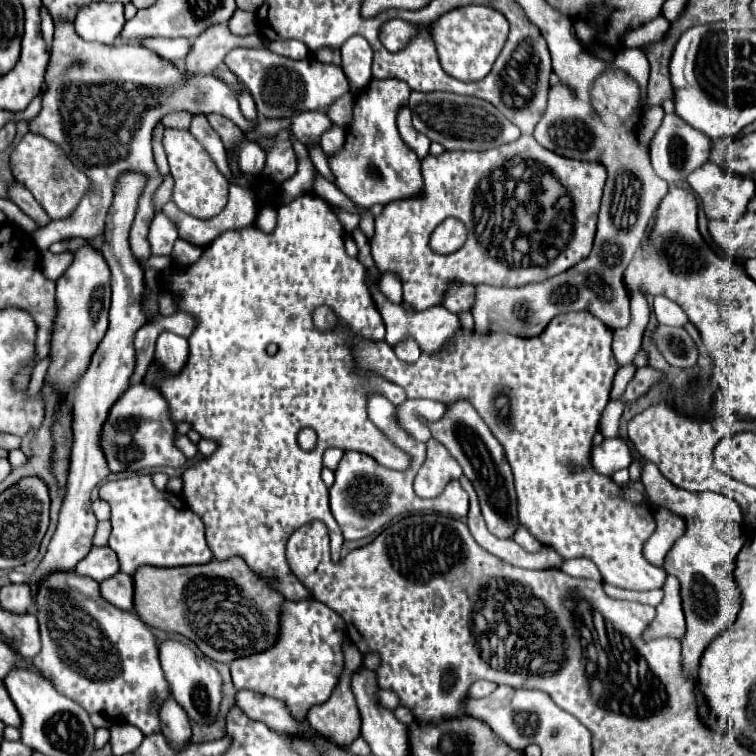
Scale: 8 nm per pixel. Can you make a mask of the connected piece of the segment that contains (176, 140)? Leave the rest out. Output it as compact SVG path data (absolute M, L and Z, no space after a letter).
M165 129L163 147L175 181L171 201L179 209L199 219L209 219L219 214L227 203L230 185L225 175L217 169L211 155L205 151L205 147L191 135L191 131L179 131L179 129Z

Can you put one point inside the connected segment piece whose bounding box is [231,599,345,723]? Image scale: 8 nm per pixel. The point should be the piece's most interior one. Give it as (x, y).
(301, 669)

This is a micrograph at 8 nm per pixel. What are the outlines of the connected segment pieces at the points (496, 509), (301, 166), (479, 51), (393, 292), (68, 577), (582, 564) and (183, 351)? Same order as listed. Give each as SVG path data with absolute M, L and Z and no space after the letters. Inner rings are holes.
M465 399L451 403L445 409L443 417L431 423L431 433L459 461L459 465L463 467L463 473L473 483L479 495L481 513L485 517L487 529L497 537L513 537L519 521L517 521L517 503L515 503L511 467L505 459L505 451L501 449L501 443L491 435L491 431L477 415L477 411L471 407L471 403Z
M289 133L289 141L291 141L293 149L295 149L295 155L299 159L297 159L297 173L281 185L281 189L283 189L281 197L285 197L285 201L289 201L295 195L311 193L313 183L315 183L313 179L315 179L315 173L317 173L317 169L311 163L309 151L303 147L303 143L299 143L299 139L293 133Z
M481 5L453 9L451 13L445 13L439 21L435 21L431 27L441 67L459 81L481 81L483 77L489 75L497 55L503 49L507 31L509 31L507 19L499 15L499 11Z
M385 273L385 275L381 275L379 287L383 289L383 295L385 295L391 303L401 303L401 301L403 301L403 291L401 291L401 281L399 281L399 277L395 277L395 275L391 275L391 273Z
M55 573L41 585L35 603L43 649L39 657L33 659L33 665L39 673L43 673L45 679L51 681L57 693L73 699L87 713L99 713L113 723L131 723L139 727L145 735L159 733L159 709L171 693L159 661L159 643L151 629L143 625L143 621L139 621L135 613L113 609L111 605L101 601L97 591L97 581L77 577L75 573Z
M567 559L561 569L569 573L571 577L585 577L585 579L601 581L601 573L591 559Z
M163 331L157 337L155 359L165 367L167 373L177 373L187 361L187 349L189 349L189 345L187 345L185 337Z

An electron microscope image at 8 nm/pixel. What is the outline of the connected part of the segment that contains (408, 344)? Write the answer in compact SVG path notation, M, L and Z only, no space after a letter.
M411 335L405 337L403 341L399 341L399 343L395 345L395 355L401 357L401 359L405 359L407 363L417 361L417 359L419 359L419 353L421 353L421 349L419 349L417 341L415 341Z

